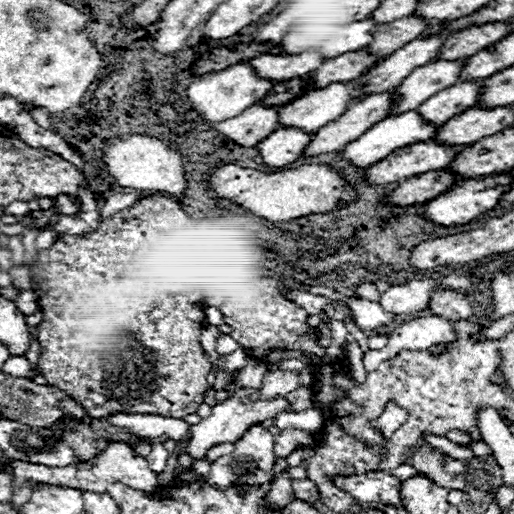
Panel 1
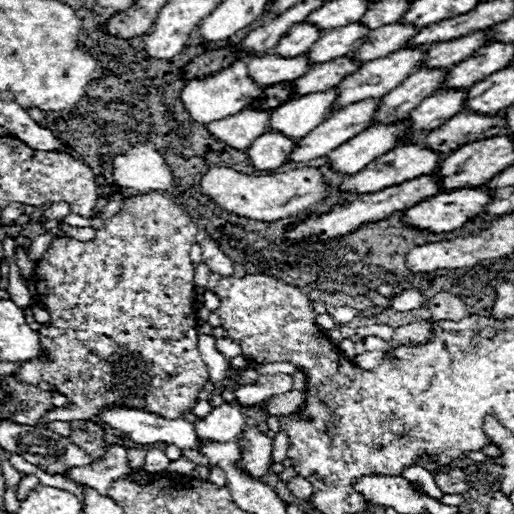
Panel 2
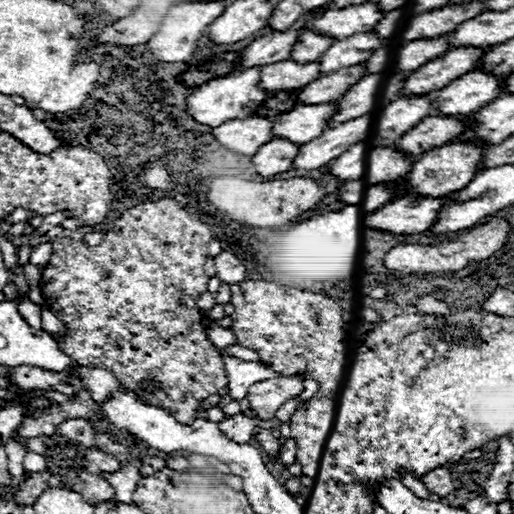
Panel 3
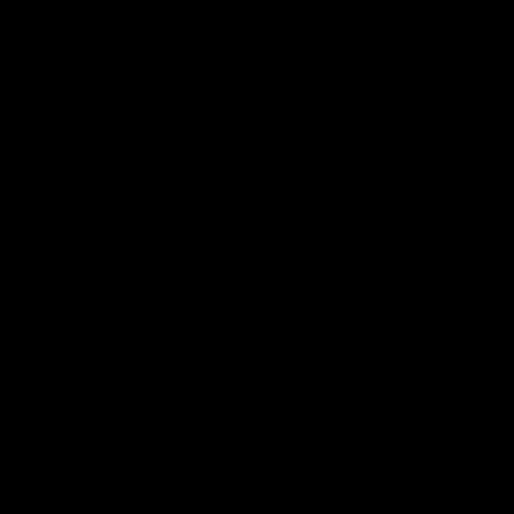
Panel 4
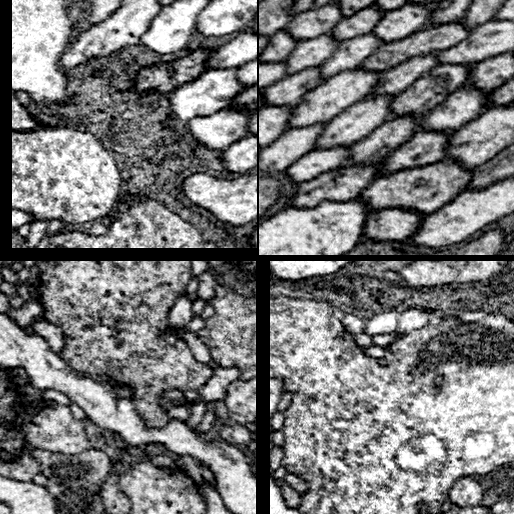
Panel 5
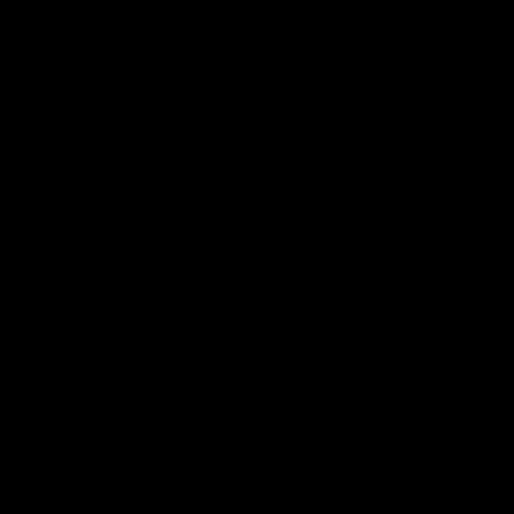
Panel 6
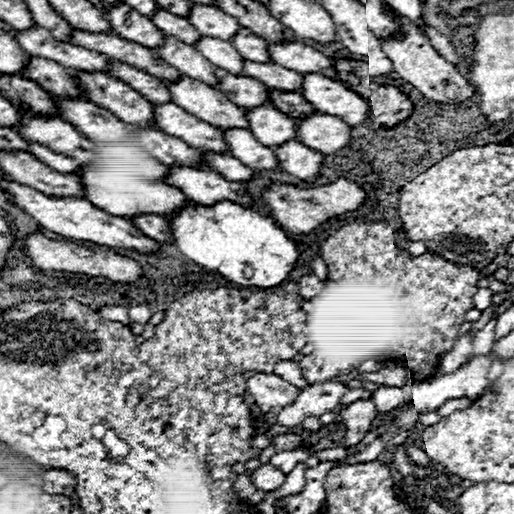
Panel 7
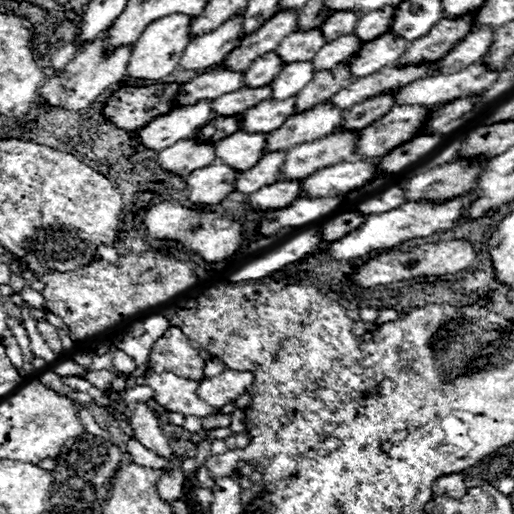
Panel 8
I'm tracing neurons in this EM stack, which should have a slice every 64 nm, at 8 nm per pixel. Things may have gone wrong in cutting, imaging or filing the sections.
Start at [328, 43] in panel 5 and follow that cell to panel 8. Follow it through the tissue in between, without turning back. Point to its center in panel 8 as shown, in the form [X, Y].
[294, 77]

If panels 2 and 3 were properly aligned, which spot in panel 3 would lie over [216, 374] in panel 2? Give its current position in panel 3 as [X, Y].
[234, 378]

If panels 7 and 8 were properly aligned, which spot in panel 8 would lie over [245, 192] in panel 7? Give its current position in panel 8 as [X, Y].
[277, 215]

